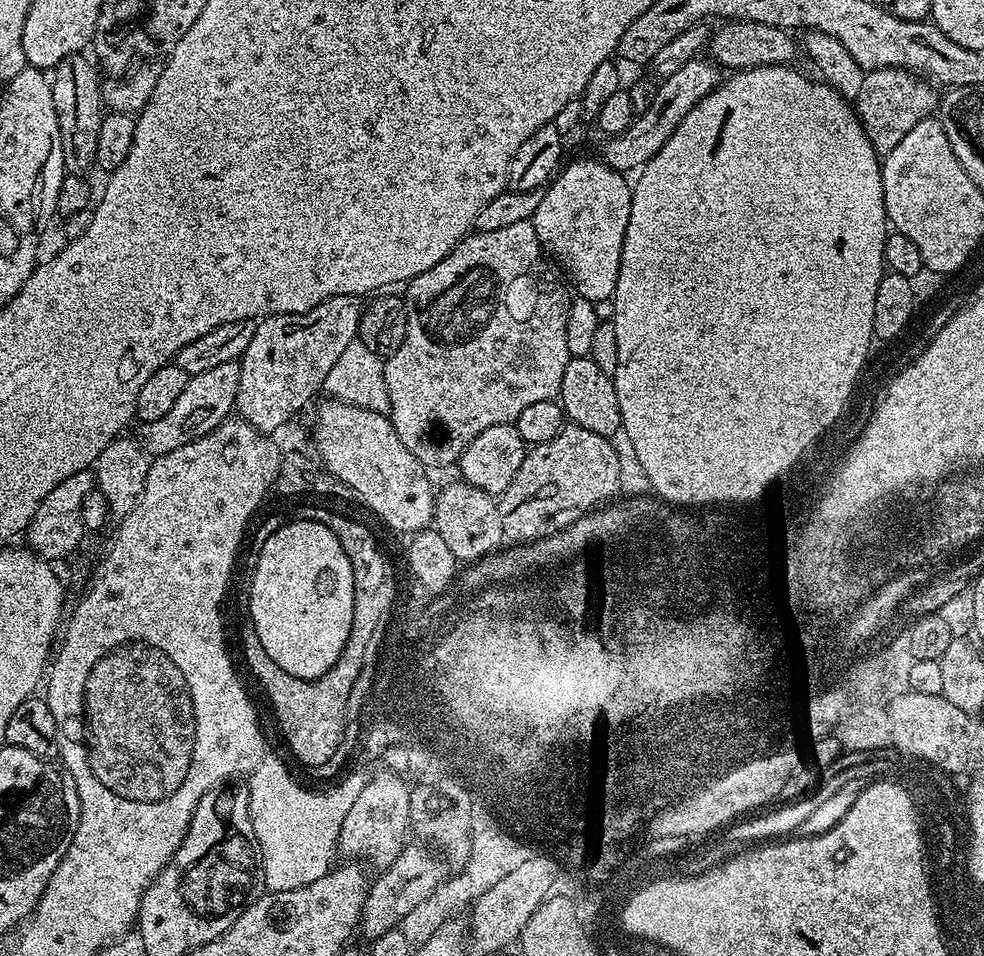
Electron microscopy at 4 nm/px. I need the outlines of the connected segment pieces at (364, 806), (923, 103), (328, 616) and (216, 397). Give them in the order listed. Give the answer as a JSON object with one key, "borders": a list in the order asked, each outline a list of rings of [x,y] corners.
{"borders":[[[[387,770],[381,771],[380,774],[381,776],[376,776],[373,780],[371,777],[365,782],[362,794],[354,798],[354,806],[350,806],[346,818],[342,818],[338,845],[339,851],[348,855],[346,857],[369,860],[376,870],[390,867],[398,858],[398,854],[402,854],[410,836],[411,822],[409,781]]],[[[874,68],[865,71],[862,86],[854,99],[856,115],[864,128],[870,146],[877,154],[887,154],[918,126],[918,122],[929,119],[938,108],[938,92],[924,77],[905,68]]],[[[295,518],[281,523],[274,534],[270,534],[259,545],[256,569],[252,572],[252,593],[248,596],[250,621],[257,628],[258,637],[266,653],[294,678],[316,680],[329,672],[342,654],[350,638],[354,622],[354,570],[342,542],[332,531],[318,521]]],[[[237,361],[223,362],[220,366],[191,377],[186,390],[182,390],[182,394],[174,401],[174,410],[170,410],[170,414],[162,414],[162,418],[146,420],[139,425],[138,436],[144,451],[149,457],[155,458],[170,454],[170,450],[178,450],[178,446],[186,446],[186,442],[210,435],[222,421],[233,415],[239,389],[240,365]]]]}

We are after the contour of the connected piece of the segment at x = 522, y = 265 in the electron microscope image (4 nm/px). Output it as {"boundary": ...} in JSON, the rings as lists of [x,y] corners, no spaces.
{"boundary":[[[527,220],[514,222],[514,226],[502,226],[502,230],[473,231],[463,240],[459,240],[454,250],[450,250],[450,254],[442,258],[442,262],[430,266],[430,270],[408,281],[408,293],[403,293],[402,296],[408,314],[405,340],[398,350],[394,350],[391,356],[384,360],[386,394],[390,394],[390,410],[386,415],[391,420],[398,438],[402,438],[402,446],[406,446],[406,450],[410,450],[410,454],[414,454],[414,458],[418,458],[420,463],[429,469],[444,468],[447,464],[455,465],[466,446],[470,446],[470,442],[474,442],[474,438],[478,438],[482,430],[490,430],[490,426],[499,424],[515,424],[518,414],[522,414],[526,406],[531,406],[534,402],[556,400],[559,397],[562,374],[570,359],[566,350],[566,314],[570,292],[563,283],[560,285],[556,281],[556,276],[548,269],[547,263],[549,264],[549,261],[544,249],[540,247],[534,226],[531,220]]]}

